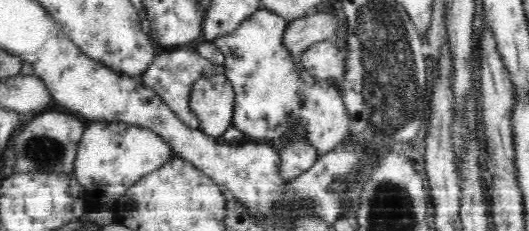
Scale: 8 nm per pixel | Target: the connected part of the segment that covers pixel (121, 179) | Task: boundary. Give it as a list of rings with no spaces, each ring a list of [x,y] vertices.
[[[90,121],[87,123],[85,134],[82,136],[76,153],[74,172],[86,191],[102,191],[108,195],[119,197],[135,181],[138,181],[144,175],[148,175],[152,170],[158,169],[162,163],[166,163],[166,159],[171,154],[167,144],[163,143],[163,139],[153,134],[150,130],[120,122]]]

